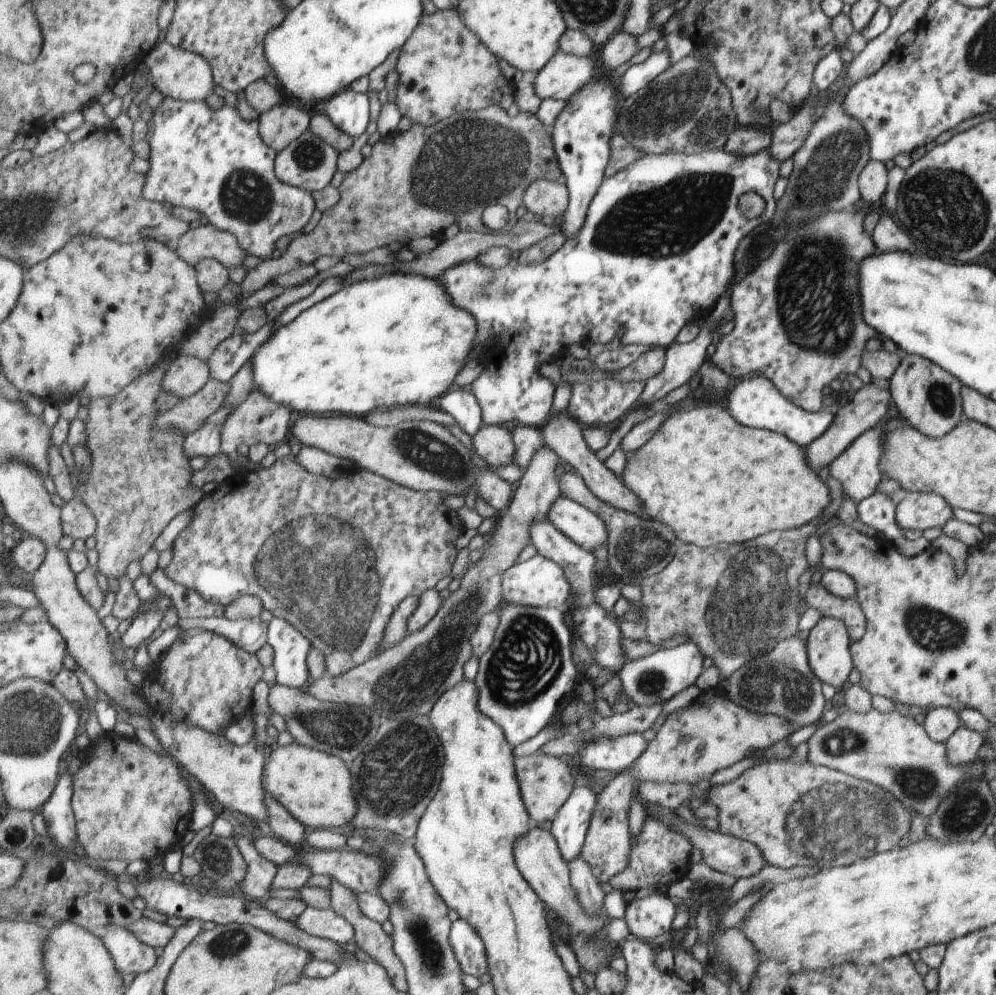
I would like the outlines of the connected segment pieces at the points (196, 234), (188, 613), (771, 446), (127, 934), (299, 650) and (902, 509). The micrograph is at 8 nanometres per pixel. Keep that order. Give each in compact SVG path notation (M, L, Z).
M209 222L205 226L189 229L180 238L176 251L194 266L203 259L217 259L228 268L242 265L245 256L249 255L233 233L220 231Z
M157 568L148 576L153 584L164 596L171 599L171 604L176 609L177 618L211 618L223 617L226 607L205 600L199 592L188 589L166 576L165 571Z
M720 406L679 409L636 451L627 455L621 478L633 496L640 500L649 519L666 524L682 543L713 546L717 542L747 542L771 530L791 530L810 523L829 504L827 486L806 460L806 450L789 442L782 434L767 429L745 428Z
M109 925L96 931L110 949L118 969L123 974L141 975L149 972L158 962L157 952L123 925Z
M274 615L269 622L268 643L275 651L276 682L298 689L307 686L307 658L313 642L286 618Z
M932 492L907 493L905 497L897 504L894 510L896 525L900 528L909 530L925 530L925 528L941 528L949 519L957 516L944 498Z

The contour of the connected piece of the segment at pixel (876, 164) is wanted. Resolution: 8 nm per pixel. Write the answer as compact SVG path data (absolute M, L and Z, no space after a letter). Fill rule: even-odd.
M870 159L862 171L858 172L857 181L862 205L873 208L873 202L877 202L883 196L888 181L885 166L881 161Z

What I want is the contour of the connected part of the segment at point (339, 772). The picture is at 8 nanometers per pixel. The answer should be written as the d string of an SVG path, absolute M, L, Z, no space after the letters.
M299 743L277 747L270 754L264 786L301 824L309 828L341 828L351 824L359 812L350 764L339 756Z

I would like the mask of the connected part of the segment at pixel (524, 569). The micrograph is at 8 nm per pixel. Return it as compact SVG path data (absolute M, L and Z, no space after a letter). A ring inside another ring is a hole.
M541 555L515 564L503 577L504 602L517 603L528 607L561 607L569 596L569 579L556 562Z

